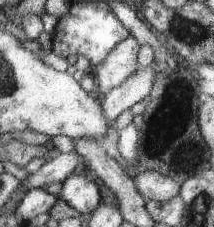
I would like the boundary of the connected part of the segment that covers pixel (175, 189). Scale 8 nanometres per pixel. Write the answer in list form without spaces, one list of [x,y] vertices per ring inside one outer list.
[[[156,170],[138,173],[134,178],[139,192],[148,200],[167,202],[178,197],[182,191],[182,184],[174,178],[165,176]]]

